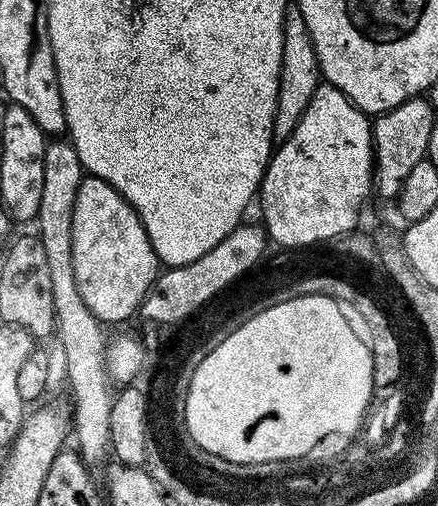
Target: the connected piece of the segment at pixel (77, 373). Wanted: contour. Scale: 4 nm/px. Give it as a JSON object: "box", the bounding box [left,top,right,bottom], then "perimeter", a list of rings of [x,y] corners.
{"box":[37,140,113,467],"perimeter":[[[48,140],[37,236],[41,247],[45,247],[45,260],[49,266],[49,287],[53,291],[57,338],[59,337],[60,343],[63,344],[67,381],[71,384],[72,395],[75,396],[73,441],[75,437],[77,452],[86,465],[96,467],[95,465],[99,464],[102,466],[109,457],[109,411],[113,389],[107,375],[108,342],[105,337],[103,341],[104,326],[93,315],[93,311],[85,307],[85,299],[81,299],[81,291],[77,291],[77,279],[73,275],[73,203],[77,203],[77,187],[81,187],[84,176],[83,164],[70,140]]]}

